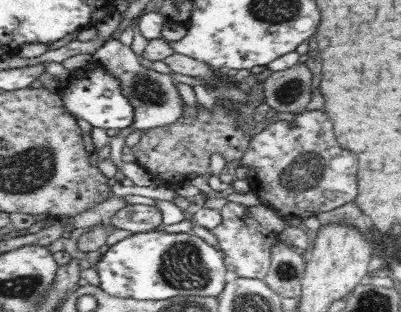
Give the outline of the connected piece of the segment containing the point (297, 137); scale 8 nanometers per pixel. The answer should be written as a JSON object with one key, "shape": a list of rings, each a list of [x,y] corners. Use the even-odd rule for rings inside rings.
{"shape":[[[309,110],[297,113],[294,126],[285,120],[279,120],[255,134],[244,153],[242,166],[248,169],[247,179],[251,190],[265,201],[266,206],[274,209],[282,218],[299,219],[316,216],[321,212],[334,210],[348,204],[356,198],[356,170],[358,156],[350,150],[342,150],[334,136],[334,124],[330,116],[321,110]]]}

